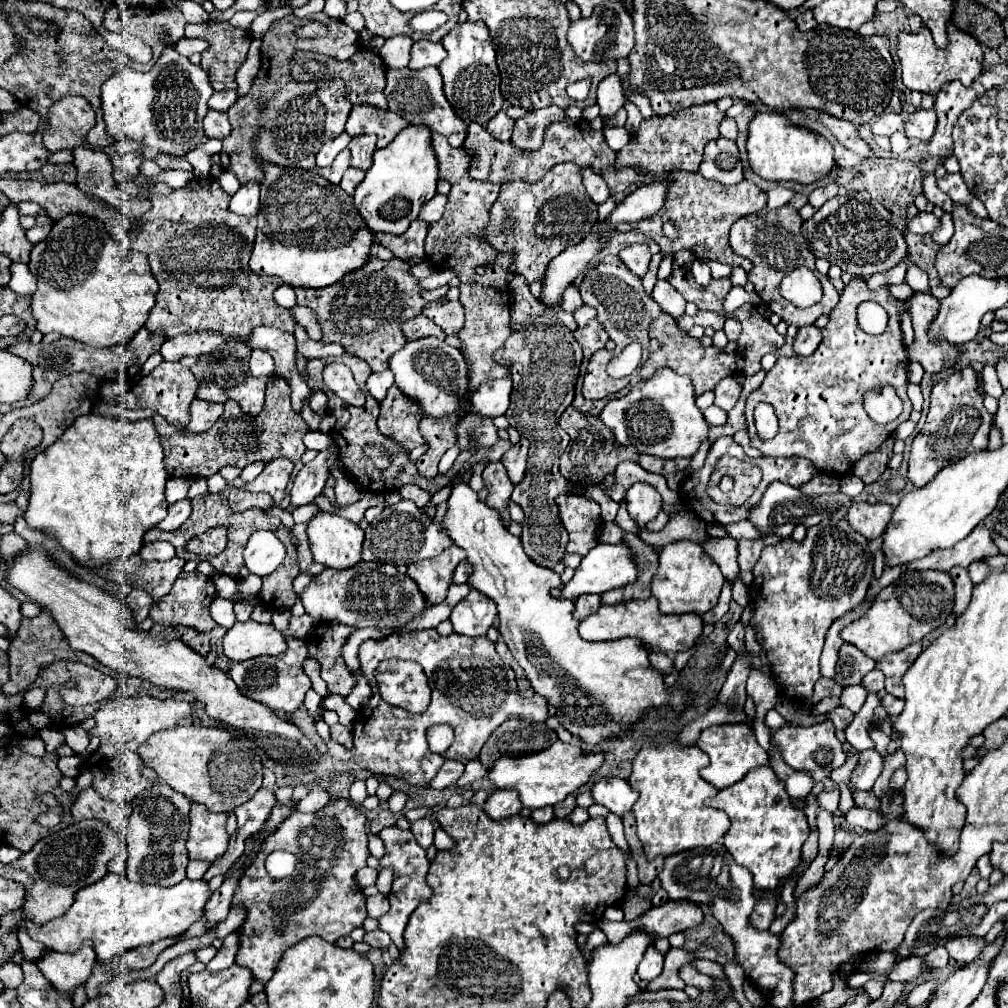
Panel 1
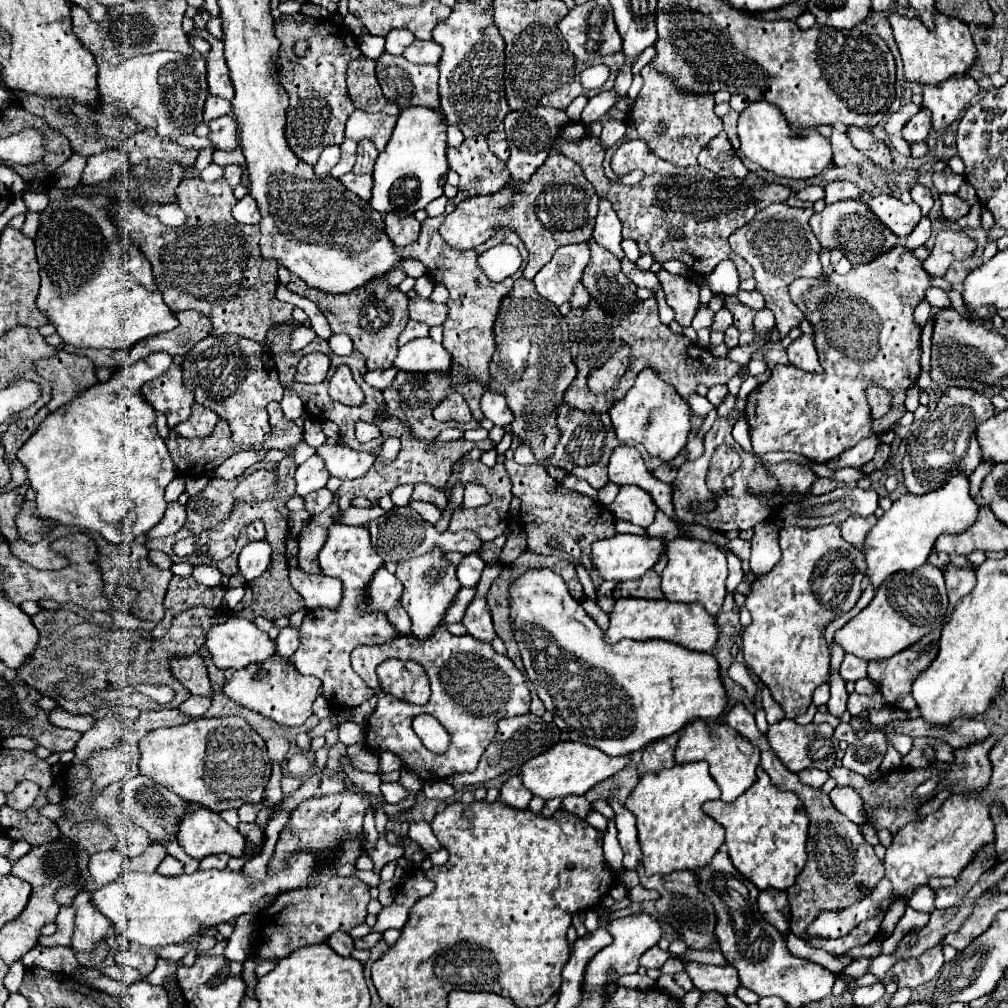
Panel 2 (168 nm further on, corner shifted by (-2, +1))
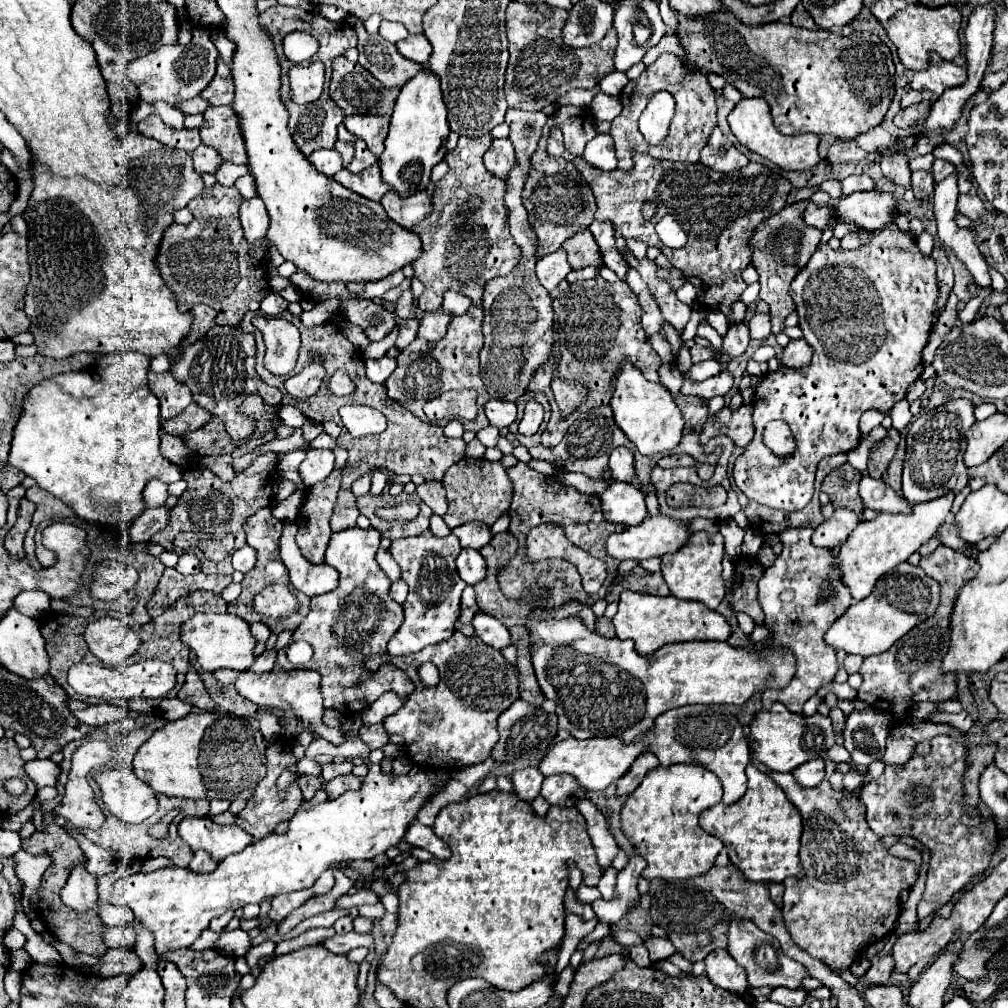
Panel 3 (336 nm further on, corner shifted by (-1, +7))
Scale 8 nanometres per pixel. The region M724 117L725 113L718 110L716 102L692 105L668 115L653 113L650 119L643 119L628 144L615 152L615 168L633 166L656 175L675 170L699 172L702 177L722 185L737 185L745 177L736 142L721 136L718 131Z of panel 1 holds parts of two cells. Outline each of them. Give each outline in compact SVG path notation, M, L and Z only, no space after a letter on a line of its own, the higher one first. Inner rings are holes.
M716 102L692 105L679 109L668 115L653 113L650 119L643 119L635 133L632 133L628 144L615 152L615 168L633 166L651 174L664 174L668 171L699 172L704 147L712 139L720 137L719 126L725 113L718 110Z
M720 136L704 147L700 175L722 185L737 185L744 180L740 152L736 142Z

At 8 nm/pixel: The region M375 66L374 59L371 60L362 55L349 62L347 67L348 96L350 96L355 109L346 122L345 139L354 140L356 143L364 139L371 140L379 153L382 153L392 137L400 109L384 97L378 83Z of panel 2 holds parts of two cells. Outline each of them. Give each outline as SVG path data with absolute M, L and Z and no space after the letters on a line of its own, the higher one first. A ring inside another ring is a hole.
M358 56L347 67L348 96L355 109L366 113L400 114L400 109L384 97L375 71L375 60Z
M354 109L346 122L345 139L354 140L356 143L364 139L371 140L379 153L382 153L392 137L397 121L397 116L366 113L363 110Z

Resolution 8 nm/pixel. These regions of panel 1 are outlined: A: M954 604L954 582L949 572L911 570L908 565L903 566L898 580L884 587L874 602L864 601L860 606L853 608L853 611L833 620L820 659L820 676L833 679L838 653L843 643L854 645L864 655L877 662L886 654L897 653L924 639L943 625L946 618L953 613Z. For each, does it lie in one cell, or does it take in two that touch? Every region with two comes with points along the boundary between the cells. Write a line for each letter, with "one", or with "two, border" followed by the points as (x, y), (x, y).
A: two, border (872, 602), (855, 621), (848, 623), (839, 633), (839, 637), (844, 642)

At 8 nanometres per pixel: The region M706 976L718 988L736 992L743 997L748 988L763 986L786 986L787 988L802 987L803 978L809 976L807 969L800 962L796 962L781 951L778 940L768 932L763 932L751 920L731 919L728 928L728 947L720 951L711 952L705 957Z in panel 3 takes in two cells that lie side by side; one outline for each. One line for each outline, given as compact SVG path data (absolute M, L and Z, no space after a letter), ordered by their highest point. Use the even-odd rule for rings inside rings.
M731 919L728 928L727 951L735 962L744 968L748 988L772 986L774 989L779 986L786 986L794 989L802 987L803 978L809 976L803 964L785 956L778 940L774 939L768 932L761 931L751 920Z
M727 949L711 952L704 962L705 973L711 984L729 992L736 992L741 997L748 993L745 970L735 962Z

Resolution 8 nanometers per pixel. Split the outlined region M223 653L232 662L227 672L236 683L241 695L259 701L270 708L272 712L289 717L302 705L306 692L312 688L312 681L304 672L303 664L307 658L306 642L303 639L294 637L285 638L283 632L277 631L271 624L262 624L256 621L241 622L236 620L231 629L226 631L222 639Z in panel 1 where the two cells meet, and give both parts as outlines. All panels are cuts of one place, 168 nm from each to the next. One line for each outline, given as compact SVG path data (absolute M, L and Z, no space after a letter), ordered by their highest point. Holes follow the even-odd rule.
M236 620L222 639L223 653L238 663L260 656L276 656L287 648L287 638L271 624Z
M287 638L287 648L276 656L260 656L238 663L232 663L227 672L236 683L241 695L259 701L272 712L289 717L302 705L306 692L312 688L312 681L304 672L303 664L307 658L306 642L303 639Z

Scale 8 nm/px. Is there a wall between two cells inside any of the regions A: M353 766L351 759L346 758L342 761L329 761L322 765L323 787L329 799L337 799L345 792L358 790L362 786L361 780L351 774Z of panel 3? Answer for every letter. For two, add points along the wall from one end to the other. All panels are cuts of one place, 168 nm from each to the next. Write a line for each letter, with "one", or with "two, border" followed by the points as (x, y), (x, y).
A: two, border (350, 773), (337, 775), (323, 782)

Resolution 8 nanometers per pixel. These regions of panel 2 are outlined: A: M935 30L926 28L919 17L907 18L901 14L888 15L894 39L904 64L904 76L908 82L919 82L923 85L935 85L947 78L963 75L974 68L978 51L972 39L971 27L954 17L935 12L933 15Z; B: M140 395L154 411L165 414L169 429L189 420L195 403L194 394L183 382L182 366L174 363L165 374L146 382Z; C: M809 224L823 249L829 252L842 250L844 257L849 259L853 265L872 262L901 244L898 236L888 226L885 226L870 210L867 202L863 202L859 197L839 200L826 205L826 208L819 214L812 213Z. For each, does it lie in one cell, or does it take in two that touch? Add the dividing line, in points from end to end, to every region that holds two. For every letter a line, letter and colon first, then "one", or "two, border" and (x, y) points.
A: one
B: one
C: one

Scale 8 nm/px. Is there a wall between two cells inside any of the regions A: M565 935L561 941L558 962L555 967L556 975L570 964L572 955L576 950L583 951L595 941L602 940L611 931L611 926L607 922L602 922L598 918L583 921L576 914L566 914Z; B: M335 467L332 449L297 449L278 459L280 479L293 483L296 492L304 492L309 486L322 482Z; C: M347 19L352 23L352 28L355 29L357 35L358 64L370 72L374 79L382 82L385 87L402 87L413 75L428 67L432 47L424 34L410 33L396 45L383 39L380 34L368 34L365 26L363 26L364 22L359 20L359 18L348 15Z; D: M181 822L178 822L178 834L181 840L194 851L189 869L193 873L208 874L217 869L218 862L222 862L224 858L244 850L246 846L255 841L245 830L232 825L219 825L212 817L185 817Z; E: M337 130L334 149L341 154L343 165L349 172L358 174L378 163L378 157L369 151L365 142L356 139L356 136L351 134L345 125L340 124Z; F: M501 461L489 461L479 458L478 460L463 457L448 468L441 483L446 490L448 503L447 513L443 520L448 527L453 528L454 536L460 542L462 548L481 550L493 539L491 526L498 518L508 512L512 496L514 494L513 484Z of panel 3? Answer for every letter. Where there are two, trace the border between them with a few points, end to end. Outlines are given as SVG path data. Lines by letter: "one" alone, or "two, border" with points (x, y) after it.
A: two, border (600, 920), (576, 945), (576, 949)
B: two, border (305, 449), (305, 456), (298, 467), (298, 472), (305, 489)
C: two, border (396, 45), (396, 49), (402, 56), (418, 63), (424, 68)
D: two, border (194, 851), (199, 849), (205, 851), (217, 863)
E: two, border (356, 139), (352, 157), (345, 166)
F: two, border (491, 525), (484, 520), (473, 519), (456, 525), (453, 528)

